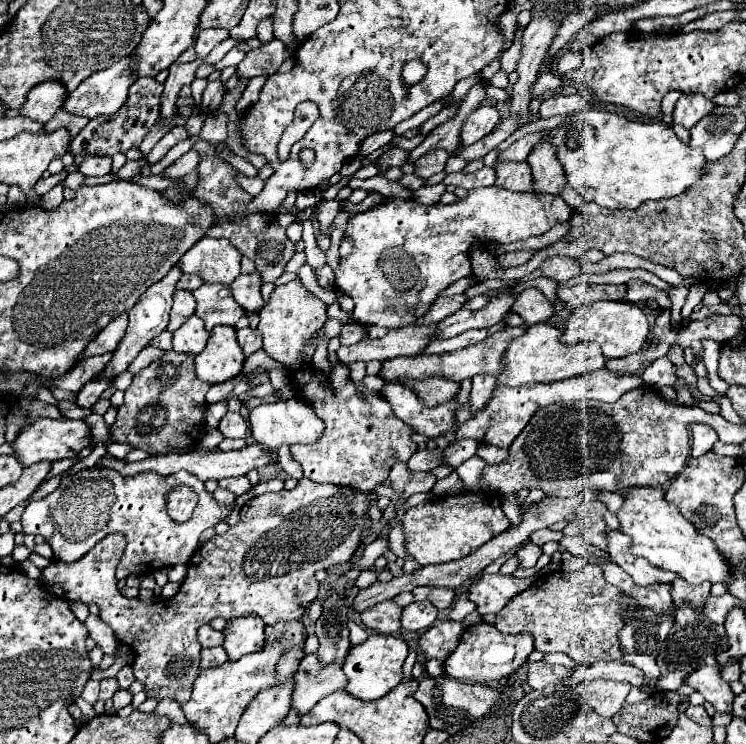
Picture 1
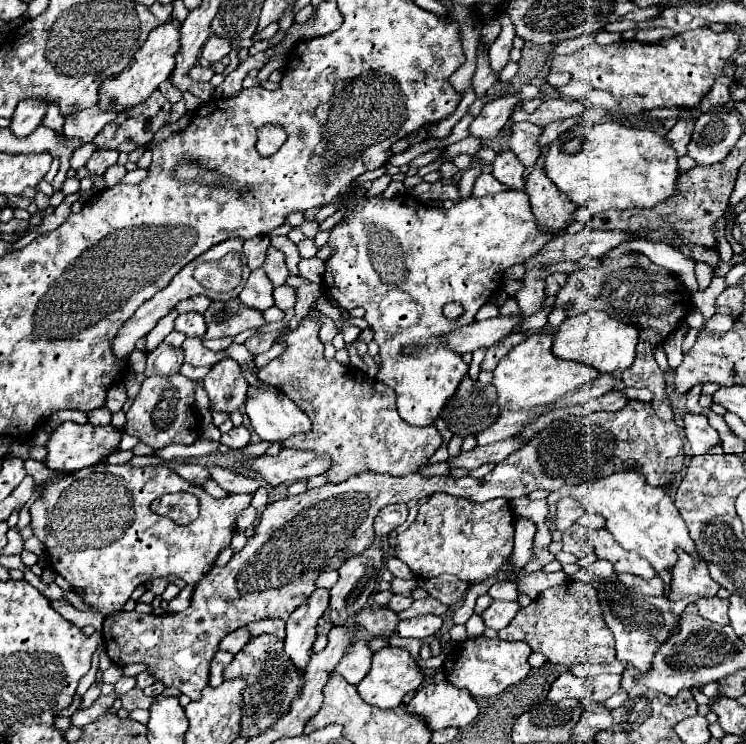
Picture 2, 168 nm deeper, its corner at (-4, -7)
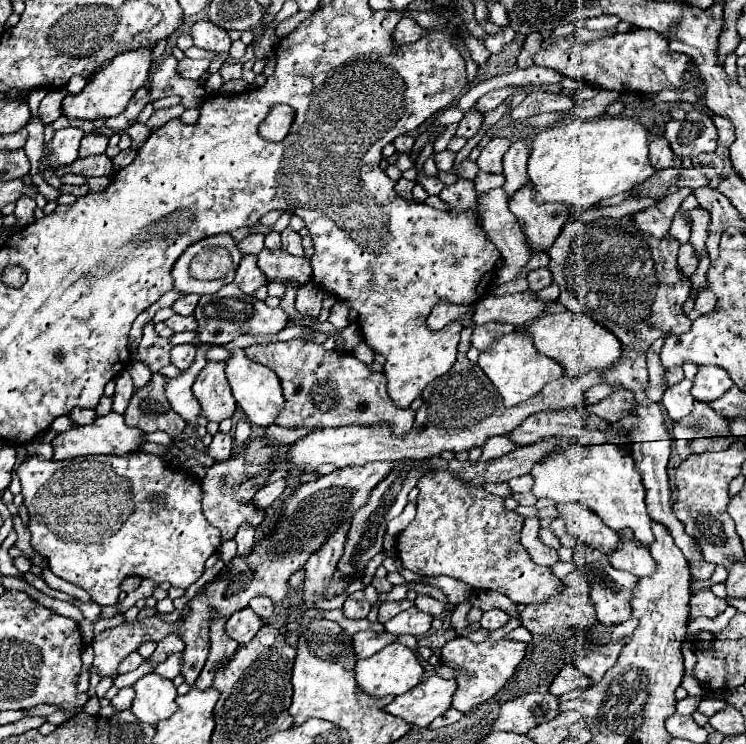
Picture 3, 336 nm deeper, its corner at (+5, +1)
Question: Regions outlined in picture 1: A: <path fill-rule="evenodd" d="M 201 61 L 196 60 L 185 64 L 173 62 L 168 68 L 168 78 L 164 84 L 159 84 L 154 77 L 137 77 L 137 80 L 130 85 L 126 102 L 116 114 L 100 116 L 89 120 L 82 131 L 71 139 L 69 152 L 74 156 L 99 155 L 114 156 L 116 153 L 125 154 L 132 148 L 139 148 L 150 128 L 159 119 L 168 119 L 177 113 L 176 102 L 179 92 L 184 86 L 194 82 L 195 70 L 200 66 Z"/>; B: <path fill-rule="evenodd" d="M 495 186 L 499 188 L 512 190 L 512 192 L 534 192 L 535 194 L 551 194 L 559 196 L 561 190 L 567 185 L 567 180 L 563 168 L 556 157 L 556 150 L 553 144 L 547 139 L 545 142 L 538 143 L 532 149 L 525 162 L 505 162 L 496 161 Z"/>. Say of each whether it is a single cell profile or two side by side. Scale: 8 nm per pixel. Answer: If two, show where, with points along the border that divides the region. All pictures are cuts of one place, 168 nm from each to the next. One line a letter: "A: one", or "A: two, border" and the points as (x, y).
A: two, border (163, 84), (159, 112), (161, 118)
B: two, border (527, 161), (532, 178), (531, 190)

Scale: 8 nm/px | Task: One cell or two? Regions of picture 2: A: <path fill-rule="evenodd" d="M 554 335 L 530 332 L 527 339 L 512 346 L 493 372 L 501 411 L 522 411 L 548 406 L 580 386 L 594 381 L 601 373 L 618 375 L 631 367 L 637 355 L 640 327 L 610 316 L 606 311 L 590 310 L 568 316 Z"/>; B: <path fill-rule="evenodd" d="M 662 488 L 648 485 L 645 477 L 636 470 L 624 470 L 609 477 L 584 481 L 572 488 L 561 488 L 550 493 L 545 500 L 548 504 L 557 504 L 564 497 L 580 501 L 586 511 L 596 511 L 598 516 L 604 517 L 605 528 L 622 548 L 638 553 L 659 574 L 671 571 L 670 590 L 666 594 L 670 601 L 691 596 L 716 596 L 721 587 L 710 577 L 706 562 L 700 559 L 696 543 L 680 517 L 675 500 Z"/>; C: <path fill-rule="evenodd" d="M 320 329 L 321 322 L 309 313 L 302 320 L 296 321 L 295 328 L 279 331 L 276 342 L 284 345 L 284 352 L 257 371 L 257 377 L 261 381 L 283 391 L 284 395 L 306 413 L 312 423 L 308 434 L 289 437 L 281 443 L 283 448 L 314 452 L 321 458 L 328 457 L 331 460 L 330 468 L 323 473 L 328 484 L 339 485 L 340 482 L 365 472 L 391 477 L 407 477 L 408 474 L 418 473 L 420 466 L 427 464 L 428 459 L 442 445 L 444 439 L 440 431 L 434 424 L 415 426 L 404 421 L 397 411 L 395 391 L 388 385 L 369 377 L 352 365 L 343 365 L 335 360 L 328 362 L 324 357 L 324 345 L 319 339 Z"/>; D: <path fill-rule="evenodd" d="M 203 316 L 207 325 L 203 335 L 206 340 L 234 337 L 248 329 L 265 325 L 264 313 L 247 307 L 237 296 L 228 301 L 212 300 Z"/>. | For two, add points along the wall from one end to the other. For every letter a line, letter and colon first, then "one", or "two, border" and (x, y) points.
A: two, border (553, 335), (551, 350), (557, 356), (583, 362), (600, 373)
B: two, border (699, 559), (687, 552), (680, 551), (677, 563), (671, 570)
C: one
D: one

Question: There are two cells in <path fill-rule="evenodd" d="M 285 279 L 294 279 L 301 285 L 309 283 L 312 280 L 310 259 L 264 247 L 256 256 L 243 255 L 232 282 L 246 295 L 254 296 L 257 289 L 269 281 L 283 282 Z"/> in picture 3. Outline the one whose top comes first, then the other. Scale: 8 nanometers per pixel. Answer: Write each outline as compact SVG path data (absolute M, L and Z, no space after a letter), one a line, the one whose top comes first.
M267 247L256 256L259 269L269 281L283 282L285 279L294 279L305 285L312 280L312 267L307 257L297 257L282 249L273 251Z
M246 254L243 255L232 282L246 295L254 296L257 289L268 284L269 280L258 267L258 257Z

